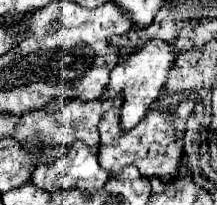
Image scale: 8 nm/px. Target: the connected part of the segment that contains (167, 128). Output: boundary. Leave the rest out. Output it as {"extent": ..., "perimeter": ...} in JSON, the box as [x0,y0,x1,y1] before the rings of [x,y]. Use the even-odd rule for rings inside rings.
{"extent":[98,102,194,180],"perimeter":[[[184,102],[176,108],[176,120],[168,122],[166,114],[162,110],[150,110],[136,128],[132,128],[130,132],[122,134],[120,130],[120,108],[112,108],[110,112],[106,112],[98,124],[100,130],[100,152],[98,152],[98,160],[100,166],[104,170],[108,170],[110,176],[116,176],[124,166],[132,164],[140,170],[142,176],[146,178],[160,178],[160,180],[172,180],[180,158],[182,158],[182,136],[184,136],[184,124],[186,124],[186,116],[192,112],[194,102]]]}

